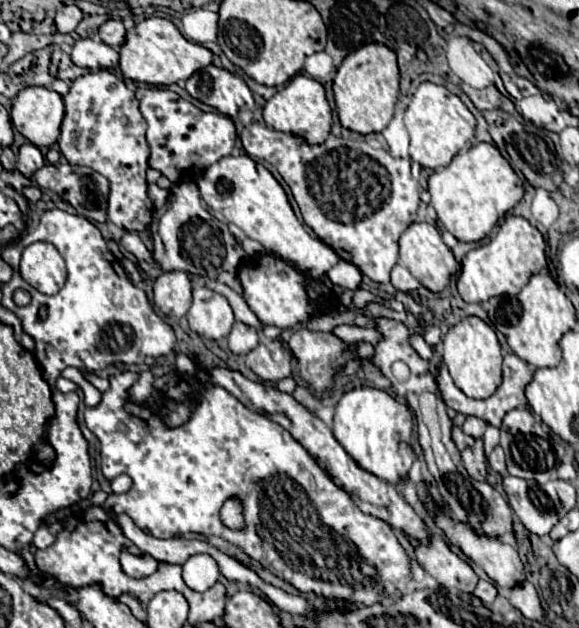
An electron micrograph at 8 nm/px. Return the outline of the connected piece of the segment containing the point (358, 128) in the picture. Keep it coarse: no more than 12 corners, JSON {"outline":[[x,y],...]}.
{"outline":[[371,42],[333,78],[341,126],[381,132],[400,92],[397,58]]}

